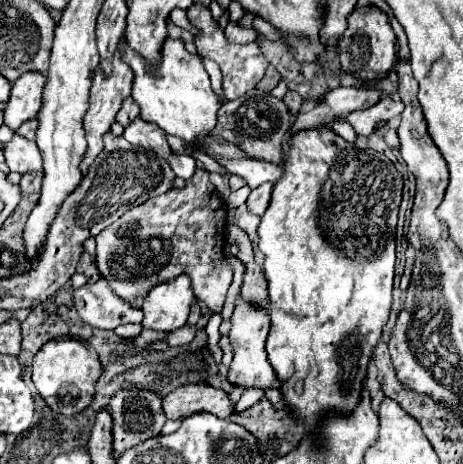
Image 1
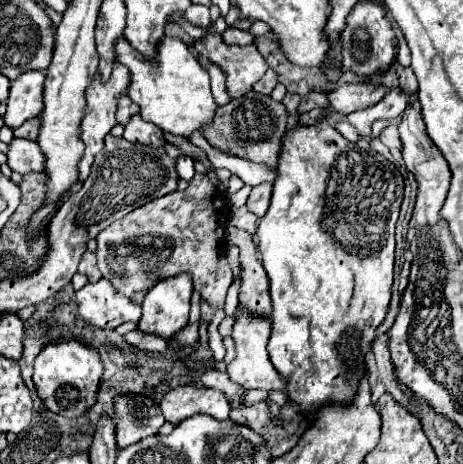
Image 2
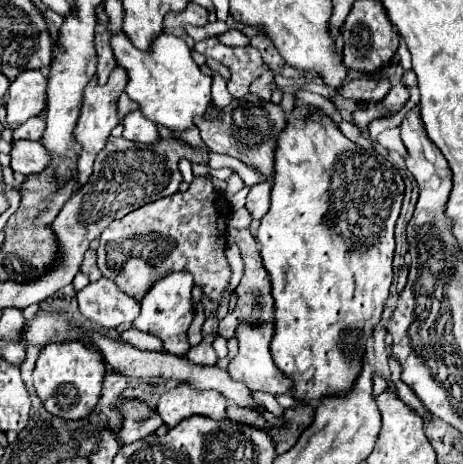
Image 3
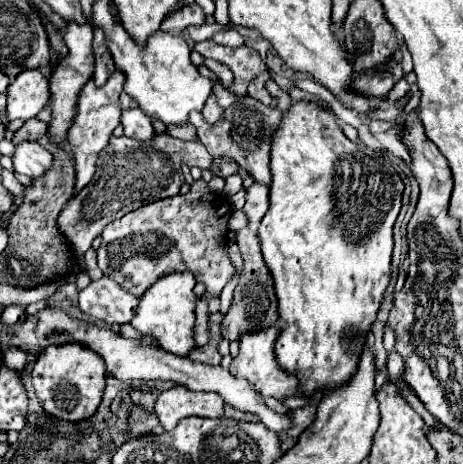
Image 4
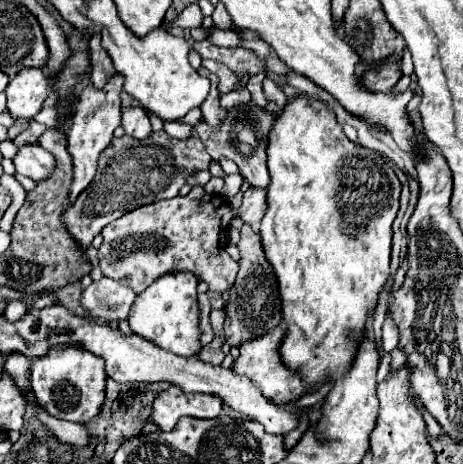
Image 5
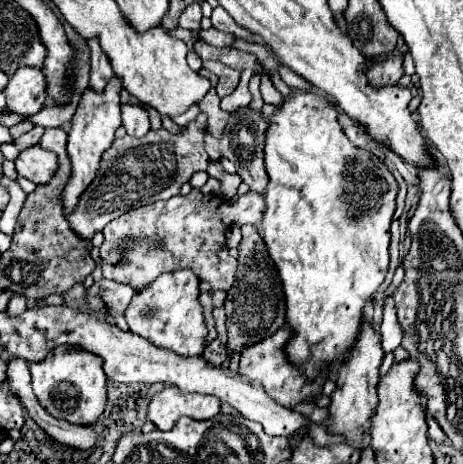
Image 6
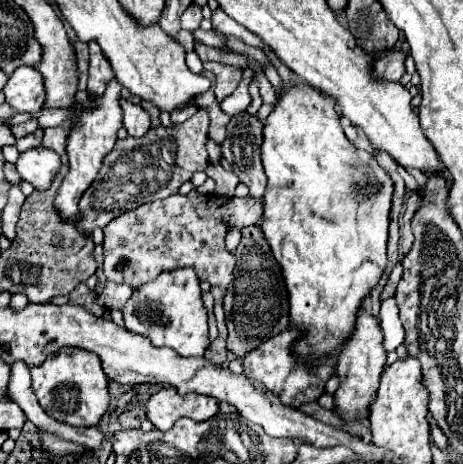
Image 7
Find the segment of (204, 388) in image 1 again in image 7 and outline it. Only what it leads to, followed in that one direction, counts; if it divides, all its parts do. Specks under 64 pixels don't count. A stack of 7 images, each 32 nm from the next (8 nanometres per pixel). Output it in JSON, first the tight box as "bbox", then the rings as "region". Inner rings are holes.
{"bbox":[146,386,218,430],"region":[[[164,386],[158,394],[154,394],[146,404],[146,416],[158,430],[170,430],[174,422],[182,416],[188,416],[196,422],[208,420],[218,414],[218,400],[212,396],[176,394],[176,388]]]}

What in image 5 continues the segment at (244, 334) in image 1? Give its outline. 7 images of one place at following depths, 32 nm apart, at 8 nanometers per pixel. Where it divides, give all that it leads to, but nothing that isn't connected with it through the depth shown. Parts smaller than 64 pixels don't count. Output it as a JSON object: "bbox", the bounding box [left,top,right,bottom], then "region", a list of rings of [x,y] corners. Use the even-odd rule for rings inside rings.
{"bbox":[232,326,306,404],"region":[[[284,326],[274,328],[272,332],[268,332],[266,336],[260,336],[256,340],[246,340],[246,344],[240,344],[240,356],[234,360],[232,370],[240,376],[248,376],[262,392],[264,396],[272,398],[278,404],[290,404],[296,398],[300,398],[302,394],[306,394],[306,388],[302,386],[302,380],[296,372],[288,370],[278,356],[278,344],[284,336]]]}

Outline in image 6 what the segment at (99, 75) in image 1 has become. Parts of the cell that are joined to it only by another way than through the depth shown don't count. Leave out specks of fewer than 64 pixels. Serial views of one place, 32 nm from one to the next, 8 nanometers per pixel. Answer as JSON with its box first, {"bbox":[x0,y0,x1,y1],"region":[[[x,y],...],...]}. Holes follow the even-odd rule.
{"bbox":[62,76,122,214],"region":[[[114,76],[106,84],[104,92],[94,92],[92,88],[86,88],[82,94],[82,100],[76,108],[76,114],[72,118],[72,126],[70,126],[67,137],[66,148],[71,160],[71,176],[70,182],[66,184],[68,188],[64,188],[64,200],[62,200],[66,214],[70,210],[74,210],[80,192],[84,192],[88,188],[88,184],[94,180],[94,176],[100,168],[100,156],[104,154],[106,148],[110,148],[110,144],[114,140],[114,132],[122,124],[120,122],[120,90],[122,90],[120,78]]]}

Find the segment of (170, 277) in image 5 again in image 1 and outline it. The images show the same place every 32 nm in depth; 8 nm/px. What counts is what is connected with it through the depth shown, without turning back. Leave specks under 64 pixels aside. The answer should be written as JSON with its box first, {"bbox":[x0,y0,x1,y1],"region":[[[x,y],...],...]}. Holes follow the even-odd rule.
{"bbox":[144,274,194,332],"region":[[[186,274],[176,276],[168,284],[154,286],[144,298],[144,328],[170,332],[186,324],[192,308],[194,292]]]}

